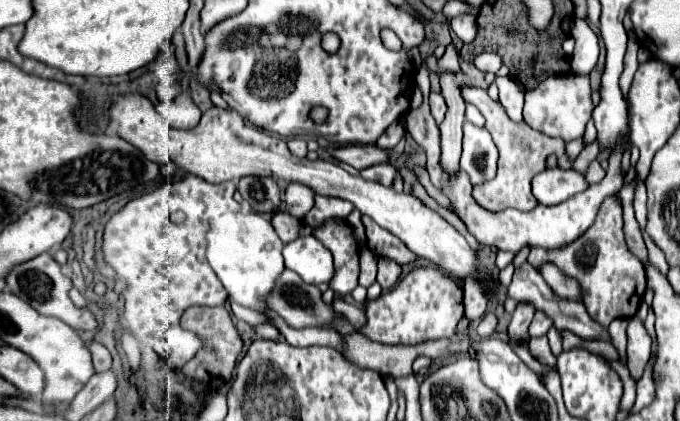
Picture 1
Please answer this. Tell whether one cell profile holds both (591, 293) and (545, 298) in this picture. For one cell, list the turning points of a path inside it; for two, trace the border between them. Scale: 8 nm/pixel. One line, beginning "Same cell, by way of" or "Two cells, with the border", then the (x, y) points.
Two cells, with the border (581, 302), (586, 307), (588, 314), (596, 322), (598, 322), (600, 326), (607, 327)

